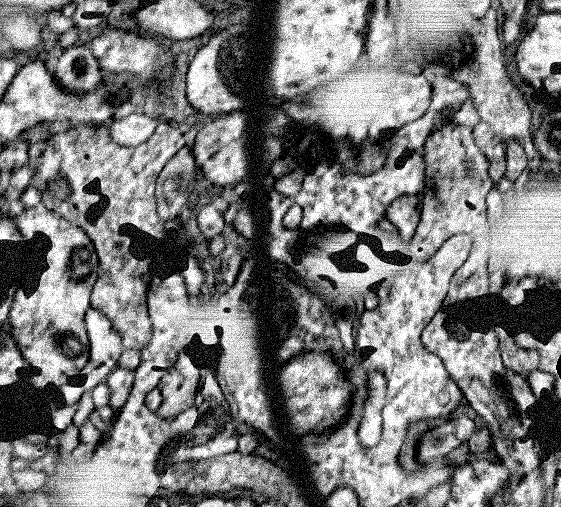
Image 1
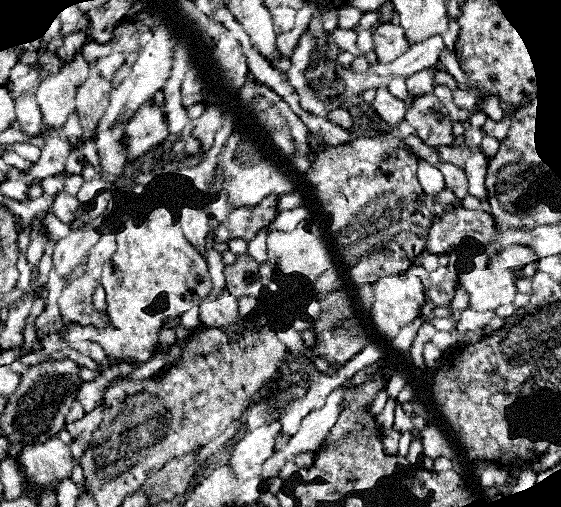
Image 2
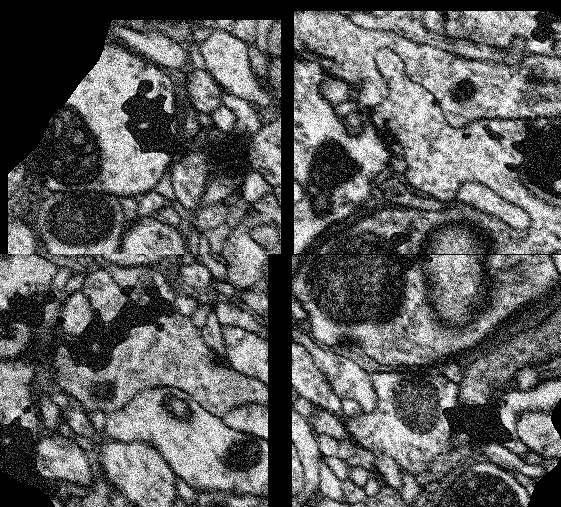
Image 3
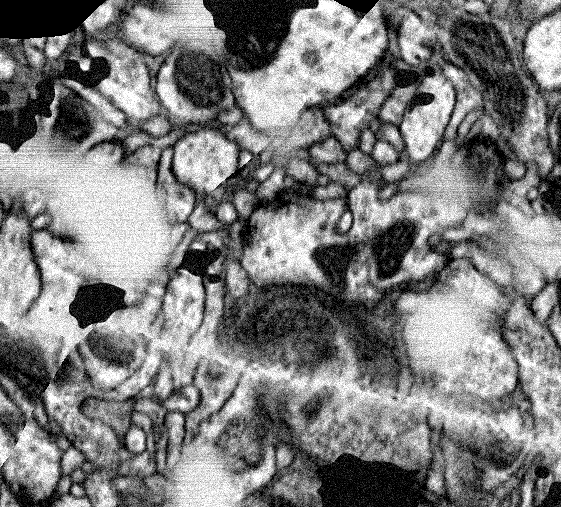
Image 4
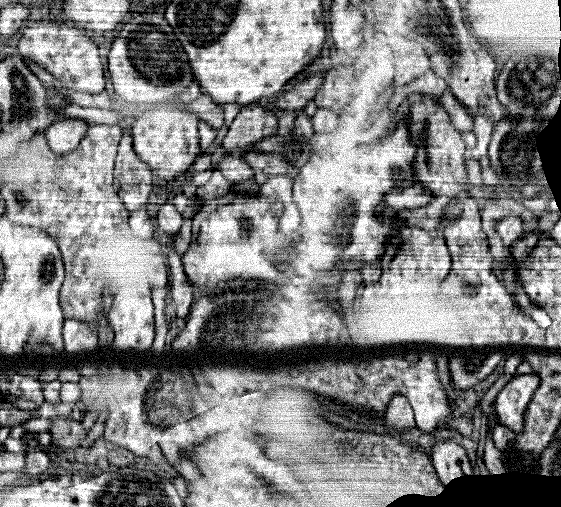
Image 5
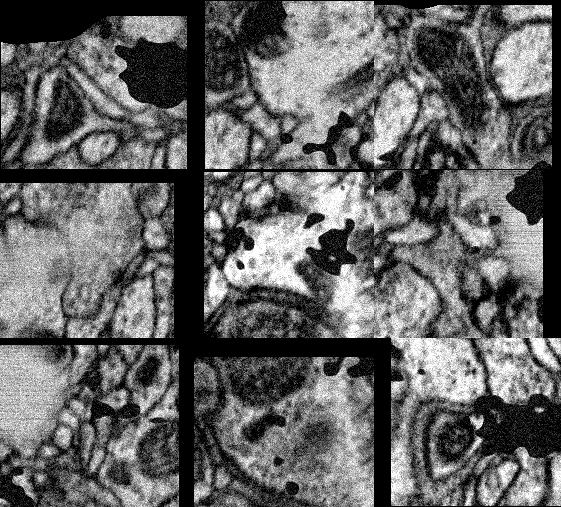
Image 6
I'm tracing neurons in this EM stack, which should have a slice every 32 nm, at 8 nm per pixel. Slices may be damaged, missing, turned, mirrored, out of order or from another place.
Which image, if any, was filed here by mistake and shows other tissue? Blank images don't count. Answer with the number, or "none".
2

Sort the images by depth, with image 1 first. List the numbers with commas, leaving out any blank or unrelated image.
1, 3, 5, 6, 4

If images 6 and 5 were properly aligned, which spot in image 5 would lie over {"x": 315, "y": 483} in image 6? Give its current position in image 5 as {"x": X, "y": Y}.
{"x": 337, "y": 370}

